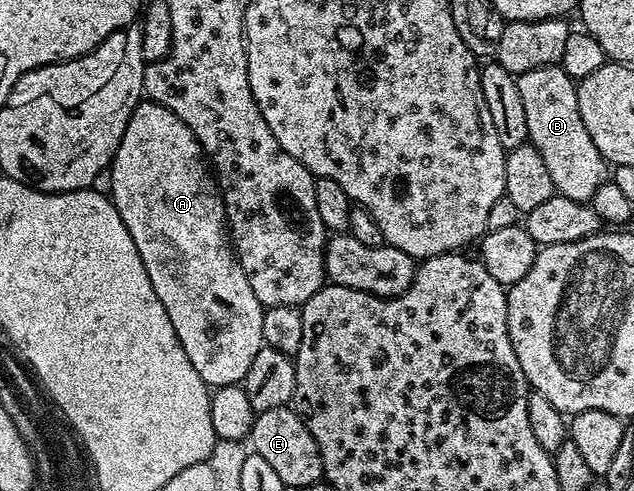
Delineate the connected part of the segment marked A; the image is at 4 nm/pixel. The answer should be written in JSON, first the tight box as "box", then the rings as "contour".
{"box":[109,101,257,388],"contour":[[[139,101],[125,125],[125,137],[121,137],[121,145],[109,170],[113,177],[109,198],[117,213],[121,213],[121,221],[125,221],[125,229],[129,229],[133,245],[137,245],[137,253],[141,253],[145,273],[149,273],[149,289],[153,289],[161,309],[165,309],[181,341],[181,349],[185,349],[185,357],[189,357],[189,365],[197,369],[208,388],[234,388],[241,373],[245,373],[245,365],[257,355],[257,316],[243,288],[245,269],[241,269],[235,258],[223,196],[203,148],[181,117],[160,103]]]}

